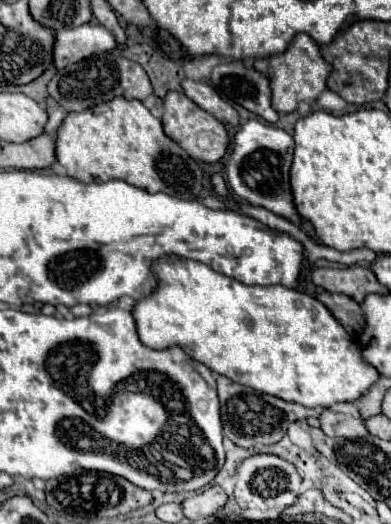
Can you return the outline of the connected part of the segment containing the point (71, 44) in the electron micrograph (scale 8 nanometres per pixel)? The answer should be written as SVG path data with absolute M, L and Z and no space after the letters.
M89 22L85 26L77 26L73 30L59 30L55 34L53 62L55 68L65 68L73 62L79 62L81 58L107 52L111 48L115 48L113 34L105 26Z

